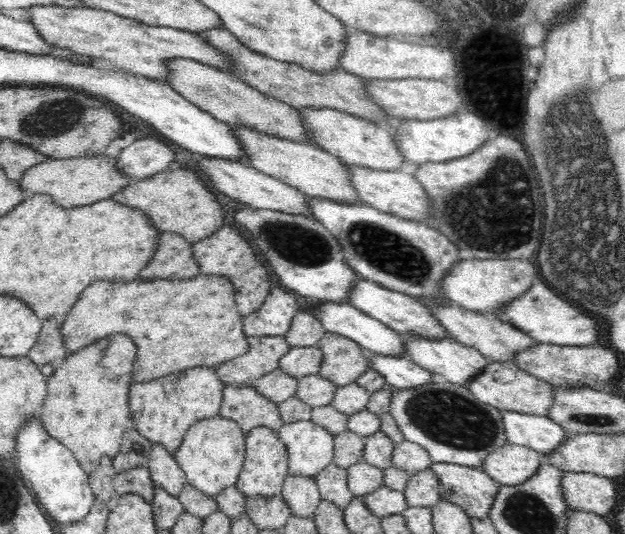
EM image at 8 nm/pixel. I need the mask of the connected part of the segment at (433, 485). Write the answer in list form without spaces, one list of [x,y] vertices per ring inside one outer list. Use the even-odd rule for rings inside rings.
[[[431,468],[412,473],[403,492],[408,507],[431,507],[442,500],[439,480]]]

